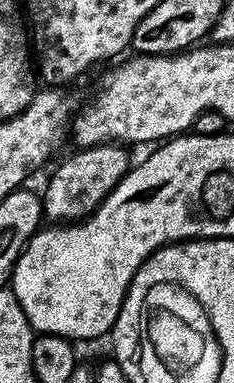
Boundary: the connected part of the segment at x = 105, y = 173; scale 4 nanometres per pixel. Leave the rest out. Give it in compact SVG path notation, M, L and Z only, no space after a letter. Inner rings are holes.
M121 143L97 144L91 148L74 150L67 160L58 164L54 177L41 193L42 210L50 222L81 222L93 214L104 202L104 198L121 182L132 167L132 159Z

